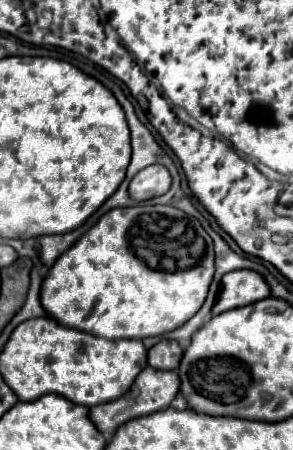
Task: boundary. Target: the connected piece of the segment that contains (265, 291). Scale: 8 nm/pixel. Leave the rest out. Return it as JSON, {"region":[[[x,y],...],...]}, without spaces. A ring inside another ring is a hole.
{"region":[[[234,270],[222,278],[220,296],[212,308],[214,314],[242,308],[270,296],[270,286],[254,270]]]}

